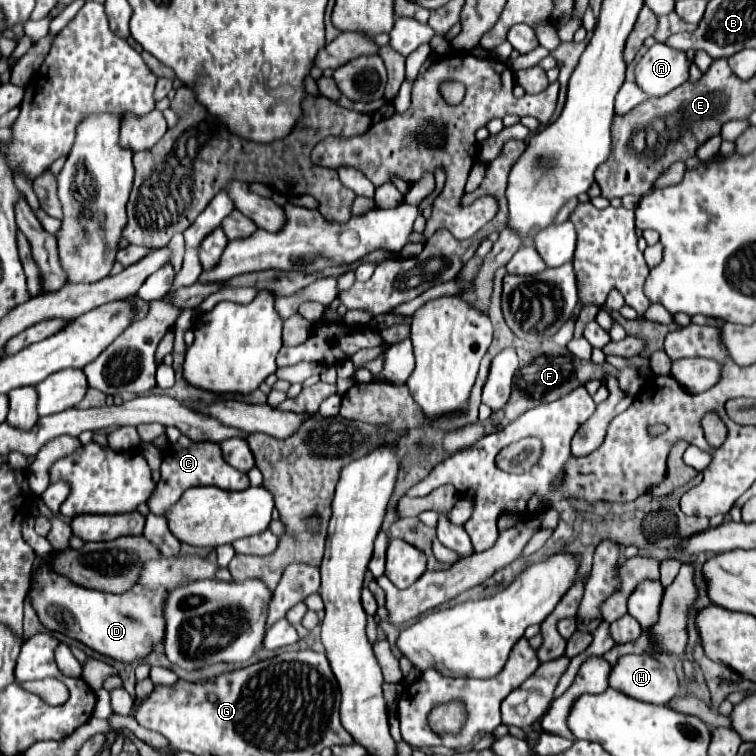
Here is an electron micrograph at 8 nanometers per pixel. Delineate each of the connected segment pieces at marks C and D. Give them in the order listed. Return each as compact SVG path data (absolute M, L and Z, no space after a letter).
M180 436L180 440L176 444L172 444L170 450L164 452L160 472L162 472L162 478L160 478L156 490L152 492L152 496L148 498L150 512L158 514L158 516L164 516L174 506L174 502L180 500L184 490L198 486L198 484L214 484L224 490L244 490L250 486L248 476L244 472L240 472L234 466L230 466L228 462L224 462L218 444L194 442L186 436Z
M42 566L32 580L30 596L40 622L48 630L80 640L88 648L122 664L140 662L164 638L162 598L166 598L166 590L142 590L142 586L134 586L122 594L88 590L58 578L58 574L50 574Z

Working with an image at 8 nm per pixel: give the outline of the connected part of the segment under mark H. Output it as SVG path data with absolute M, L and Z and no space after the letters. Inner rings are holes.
M646 654L620 658L618 666L612 666L610 686L634 700L650 704L668 704L680 692L674 668L666 668L660 660Z

